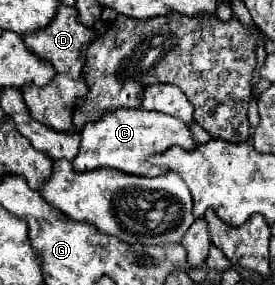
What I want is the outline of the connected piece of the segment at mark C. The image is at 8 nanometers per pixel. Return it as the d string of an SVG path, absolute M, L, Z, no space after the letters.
M117 109L107 111L101 115L101 119L91 121L81 131L81 147L77 157L71 161L73 169L93 171L99 167L117 169L131 175L147 175L149 163L147 157L155 153L167 151L167 147L179 145L183 149L195 147L195 141L191 139L189 127L181 123L179 119L159 113L159 111L145 111L145 109Z

